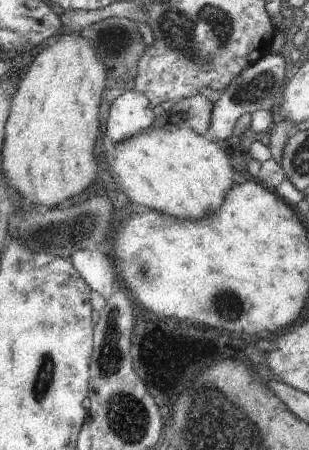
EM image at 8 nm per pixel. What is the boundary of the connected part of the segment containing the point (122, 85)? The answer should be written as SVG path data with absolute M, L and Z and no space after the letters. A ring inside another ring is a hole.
M109 17L99 20L91 26L84 27L80 31L83 38L87 38L97 52L97 58L101 58L105 73L107 74L106 85L109 84L113 90L111 94L106 92L102 96L103 114L107 117L107 110L111 104L127 90L136 88L136 75L138 72L138 63L145 52L146 44L139 33L137 24L134 21L123 17Z

